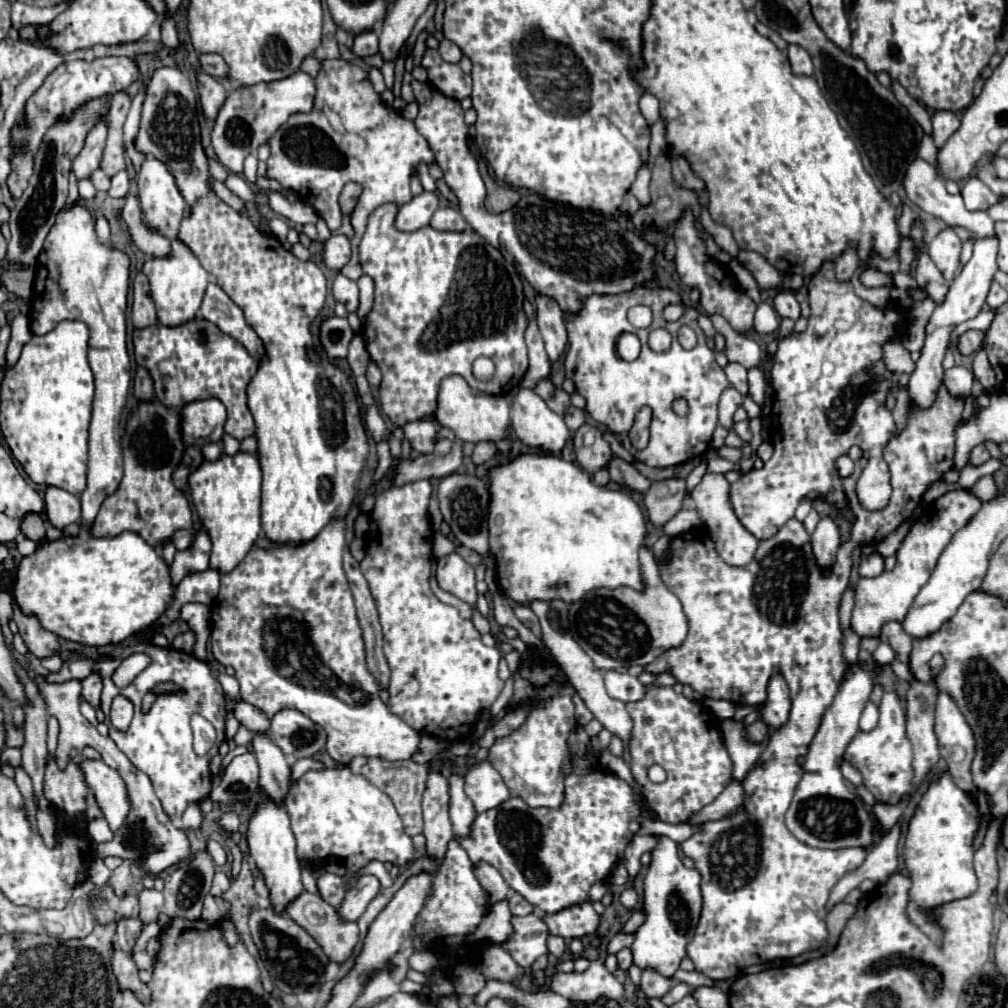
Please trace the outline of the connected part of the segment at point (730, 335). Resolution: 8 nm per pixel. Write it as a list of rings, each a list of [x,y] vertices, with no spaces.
[[[711,315],[711,321],[713,321],[713,327],[727,341],[727,359],[729,361],[735,361],[747,369],[761,367],[763,353],[761,353],[761,347],[753,339],[737,333],[721,315]]]

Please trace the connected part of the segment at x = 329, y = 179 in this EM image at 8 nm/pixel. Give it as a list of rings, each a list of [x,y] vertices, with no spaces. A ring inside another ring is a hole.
[[[343,59],[321,61],[321,69],[315,77],[315,89],[313,109],[309,113],[293,113],[269,139],[271,157],[267,159],[267,175],[277,179],[285,189],[297,193],[303,203],[311,205],[331,231],[341,227],[339,193],[345,183],[355,181],[363,187],[359,203],[351,215],[351,225],[355,229],[355,237],[351,239],[351,261],[339,271],[341,275],[357,281],[363,275],[357,245],[365,233],[371,211],[383,203],[409,203],[413,199],[409,187],[413,167],[419,161],[431,163],[433,151],[417,133],[413,121],[403,119],[381,101],[381,97],[373,91],[365,69]],[[329,113],[335,115],[339,123],[331,123]]]

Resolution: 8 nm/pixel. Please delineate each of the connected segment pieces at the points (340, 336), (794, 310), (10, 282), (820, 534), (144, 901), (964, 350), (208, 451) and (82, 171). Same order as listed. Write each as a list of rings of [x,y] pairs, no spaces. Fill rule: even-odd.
[[[331,317],[321,325],[321,345],[327,349],[331,359],[347,357],[347,347],[353,335],[349,321],[341,317]]]
[[[779,291],[775,295],[775,299],[773,299],[773,307],[781,317],[789,317],[793,321],[797,321],[799,315],[801,315],[799,303],[797,303],[797,299],[795,299],[795,295],[791,291]]]
[[[14,266],[12,269],[4,270],[2,283],[17,298],[30,300],[31,289],[33,289],[33,277],[35,277],[33,269],[19,270]]]
[[[829,517],[819,521],[815,533],[811,535],[811,545],[819,569],[823,571],[823,575],[829,575],[839,549],[839,529]]]
[[[143,889],[141,895],[139,895],[139,903],[141,903],[139,919],[143,921],[143,925],[149,925],[151,921],[157,921],[157,915],[163,909],[163,895],[155,889]]]
[[[965,331],[961,337],[959,337],[959,343],[957,343],[957,349],[961,355],[971,355],[971,353],[977,353],[983,345],[983,339],[985,339],[985,331]]]
[[[209,443],[209,445],[205,445],[205,447],[201,449],[201,455],[203,455],[203,459],[207,459],[207,461],[215,461],[221,453],[223,453],[221,443]]]
[[[101,117],[99,123],[87,133],[85,145],[79,155],[73,159],[73,171],[77,179],[89,179],[95,169],[99,169],[103,161],[103,147],[107,139],[107,119]]]

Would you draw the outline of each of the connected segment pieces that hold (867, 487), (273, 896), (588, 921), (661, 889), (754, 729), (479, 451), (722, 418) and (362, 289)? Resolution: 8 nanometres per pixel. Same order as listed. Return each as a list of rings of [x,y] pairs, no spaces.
[[[869,459],[857,483],[857,497],[865,509],[875,511],[875,509],[883,509],[889,503],[891,497],[889,479],[891,477],[887,463],[881,459]]]
[[[263,799],[255,815],[251,817],[249,831],[249,853],[253,857],[253,865],[263,875],[265,887],[269,891],[269,903],[275,913],[283,913],[291,901],[295,901],[303,893],[301,885],[301,863],[295,853],[295,837],[289,825],[289,815],[285,813],[283,805],[273,803],[271,799]]]
[[[591,901],[585,905],[573,905],[573,909],[563,909],[561,913],[553,913],[545,917],[551,935],[559,935],[565,939],[593,935],[599,927],[599,915],[593,911]]]
[[[661,837],[659,845],[653,849],[653,861],[643,881],[643,913],[645,921],[635,931],[635,941],[631,945],[633,965],[643,969],[653,969],[663,977],[671,977],[679,967],[665,967],[671,963],[675,945],[679,945],[679,965],[687,957],[687,945],[693,939],[699,913],[701,913],[701,875],[695,869],[683,867],[677,855],[677,843],[669,837]]]
[[[759,719],[753,725],[747,725],[745,727],[745,735],[747,735],[747,739],[751,743],[763,743],[763,739],[767,737],[767,725]]]
[[[481,441],[481,443],[477,443],[477,447],[475,447],[475,451],[473,451],[473,463],[477,463],[477,465],[481,465],[481,463],[485,463],[485,461],[489,461],[493,455],[495,455],[495,443],[493,441]]]
[[[729,387],[723,391],[723,395],[719,399],[719,425],[721,427],[733,427],[733,413],[741,405],[741,401],[743,401],[743,397],[739,395],[737,389]]]
[[[363,275],[363,277],[357,281],[357,285],[359,285],[359,299],[361,299],[361,305],[359,305],[359,309],[357,309],[357,315],[359,315],[361,323],[363,323],[365,317],[367,317],[367,313],[369,313],[371,307],[373,307],[375,283],[373,283],[373,279],[371,279],[369,275]]]

